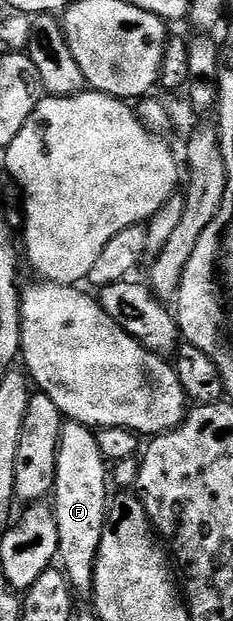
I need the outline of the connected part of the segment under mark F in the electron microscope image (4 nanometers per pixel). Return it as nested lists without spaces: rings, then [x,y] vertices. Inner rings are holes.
[[[63,421],[56,456],[52,509],[58,529],[57,561],[70,582],[70,589],[78,596],[94,593],[94,565],[104,536],[108,509],[106,482],[108,486],[108,463],[104,452],[100,452],[97,433],[79,422]]]

